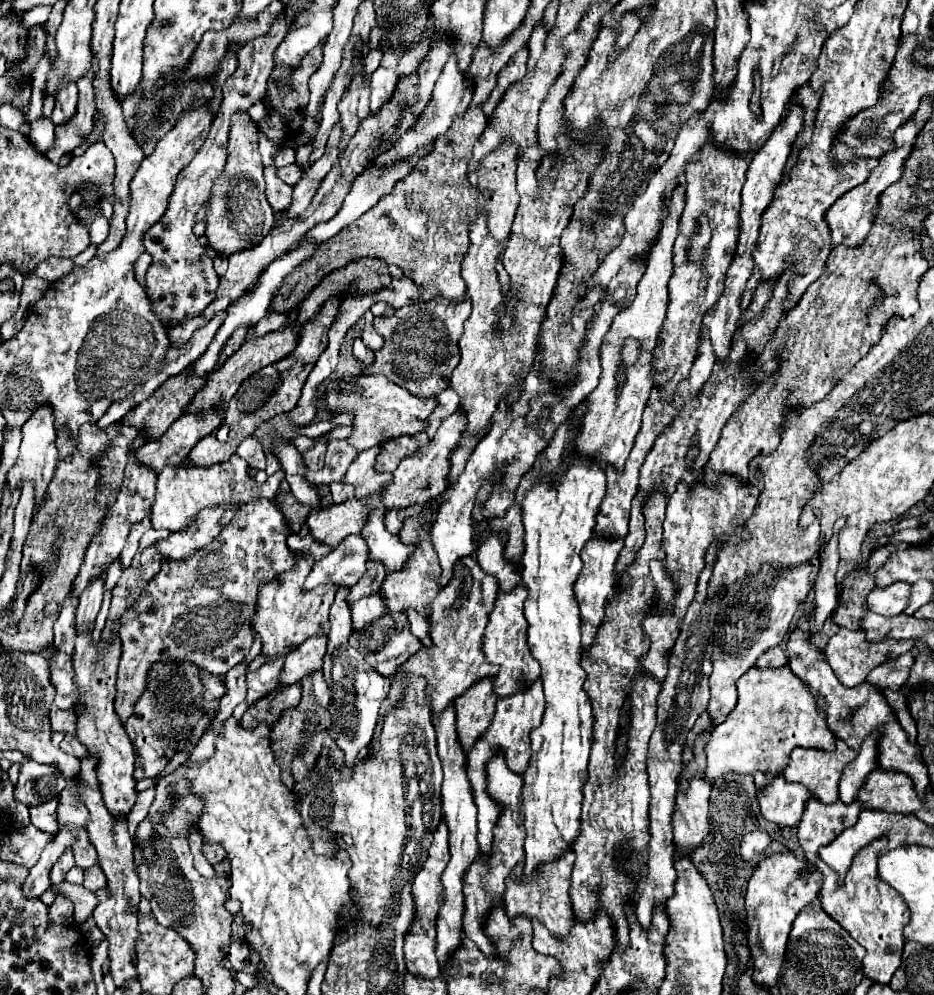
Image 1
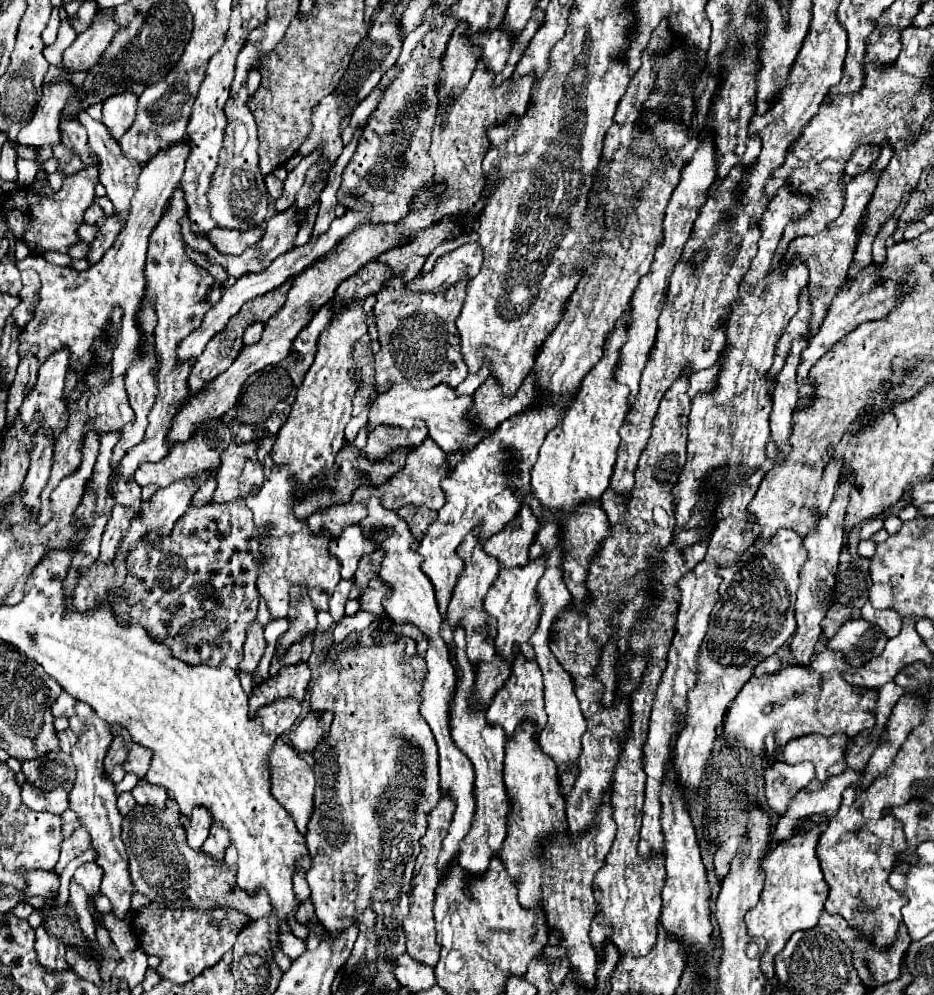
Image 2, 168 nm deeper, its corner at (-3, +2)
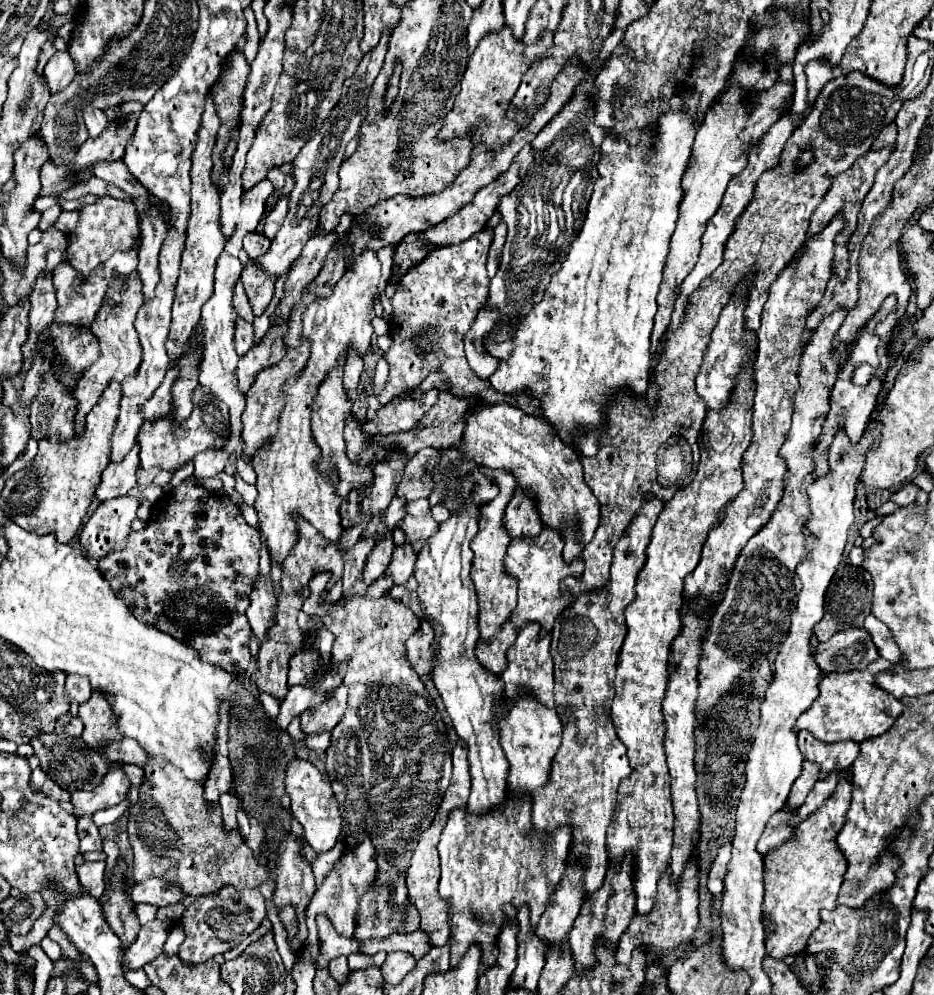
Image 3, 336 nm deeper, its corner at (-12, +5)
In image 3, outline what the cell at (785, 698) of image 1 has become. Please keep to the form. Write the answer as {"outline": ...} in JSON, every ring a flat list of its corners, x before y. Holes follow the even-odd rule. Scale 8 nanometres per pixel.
{"outline":[[878,658,866,670,852,670,842,674,826,672,822,676,818,700,812,704,812,708,808,708,808,712,798,718,796,730,808,730,824,742,864,742,866,738,876,738,888,732,894,718,902,714,902,704,890,692,884,692,874,684,874,674,888,668,890,664,884,658]]}

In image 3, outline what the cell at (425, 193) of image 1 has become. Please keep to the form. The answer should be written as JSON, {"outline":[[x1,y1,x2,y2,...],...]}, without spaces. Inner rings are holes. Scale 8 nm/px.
{"outline":[[504,26,496,34,488,34,486,38,482,38,468,60,468,68,460,84,460,94,456,96,454,108,448,112,436,140,444,142,452,138,470,138,472,144,484,144,492,152,500,152,518,132,518,126,512,126,512,122,508,122,504,114,520,86,520,78,536,60,540,60,548,52,550,46,552,32,544,32,544,36,536,44,526,46,520,40,512,38,508,26]]}

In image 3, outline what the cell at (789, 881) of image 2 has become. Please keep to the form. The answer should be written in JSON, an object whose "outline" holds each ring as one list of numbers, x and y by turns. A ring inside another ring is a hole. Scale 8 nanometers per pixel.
{"outline":[[842,778,834,790,834,798,830,798,818,812,814,812,808,820,798,824,798,834,790,840,786,840,780,848,770,850,764,856,764,906,762,906,762,920,764,920,764,934,766,934,766,952,768,956,776,960,784,960,786,956,796,956,804,950,804,944,808,942,808,936,820,926,820,910,822,908,836,908,836,898,844,880,846,872,846,860,840,854,834,836,844,824,844,814,850,806,850,790,852,786]]}

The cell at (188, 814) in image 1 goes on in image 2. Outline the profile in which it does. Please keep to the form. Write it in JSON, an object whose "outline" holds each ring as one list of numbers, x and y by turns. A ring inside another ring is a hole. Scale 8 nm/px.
{"outline":[[145,777,139,779,139,783,133,787,131,795,133,795,133,799,135,799,139,805,157,805,157,807,161,807,161,805,167,801,165,789,147,783]]}

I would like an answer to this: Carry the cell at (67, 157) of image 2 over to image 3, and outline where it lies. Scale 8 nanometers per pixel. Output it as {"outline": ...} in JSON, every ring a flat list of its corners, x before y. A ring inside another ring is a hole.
{"outline":[[48,160,44,168,40,168,40,196,52,196,56,192,70,188,70,184,64,180,64,172,68,172,68,164,52,164,52,160]]}

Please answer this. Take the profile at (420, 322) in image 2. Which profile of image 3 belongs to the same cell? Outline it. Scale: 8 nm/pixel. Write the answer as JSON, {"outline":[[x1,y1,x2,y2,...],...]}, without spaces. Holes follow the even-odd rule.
{"outline":[[482,230,462,244,436,248,422,260,422,264,416,264,416,268,410,268,408,274,398,280,396,292,392,296,392,306,394,306,394,312,390,318,392,346,384,354,384,360,390,366,390,376,382,394,378,396,380,404,388,404,392,398,406,392,406,386,418,386,432,372,444,372,448,380,452,382,452,392,456,396,458,392,460,396,462,394,478,396,480,392,490,388,490,382,480,380,468,366,468,360,464,356,464,344,462,344,464,334,470,330,470,326,476,320,480,304,484,304,484,300,488,298,490,280,486,276,486,256,488,256,490,242,492,242,492,230]]}

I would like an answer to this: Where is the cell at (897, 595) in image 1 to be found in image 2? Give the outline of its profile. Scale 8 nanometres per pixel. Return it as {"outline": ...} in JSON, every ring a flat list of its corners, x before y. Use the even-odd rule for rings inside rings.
{"outline":[[869,603,863,605,861,609,861,619,865,619,871,625,877,625,887,639,893,639,899,635,901,631,901,623,899,623,899,615,895,615,895,611,877,611,873,609]]}

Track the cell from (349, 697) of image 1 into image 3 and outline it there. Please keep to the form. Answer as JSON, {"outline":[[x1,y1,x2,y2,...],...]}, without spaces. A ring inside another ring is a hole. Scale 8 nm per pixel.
{"outline":[[366,538,366,540,358,540,358,544,354,548,350,548,346,554,344,554,344,596,348,596,354,588,354,582,360,578,364,566,366,566,366,560,372,552,372,548,376,546,376,542,372,538]]}

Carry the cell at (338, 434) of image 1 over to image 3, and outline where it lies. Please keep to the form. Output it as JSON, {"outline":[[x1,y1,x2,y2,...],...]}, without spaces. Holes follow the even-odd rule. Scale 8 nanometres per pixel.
{"outline":[[380,358,376,366,376,374,374,374,374,396,378,396,384,390,386,378,388,378,388,364,384,358]]}

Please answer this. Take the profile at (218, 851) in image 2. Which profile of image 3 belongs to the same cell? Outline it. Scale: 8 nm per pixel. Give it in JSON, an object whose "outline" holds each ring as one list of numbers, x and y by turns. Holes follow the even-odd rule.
{"outline":[[222,794,220,796,220,810,222,810,222,818,224,818,224,828,226,830,238,830,238,822,236,822,236,804,234,804,234,796]]}

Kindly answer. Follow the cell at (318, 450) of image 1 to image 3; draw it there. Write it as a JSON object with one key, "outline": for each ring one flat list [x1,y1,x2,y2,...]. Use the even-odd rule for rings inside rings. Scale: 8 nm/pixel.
{"outline":[[364,250,346,270,346,274,336,282,334,294,310,304,304,312,302,334,308,334,312,340,310,360,296,384,286,382,282,386,282,392,286,394,286,406,280,414,280,428,276,438,272,440,272,444,264,446,252,456,252,466,258,476,258,498,254,502,254,508,260,520,260,528,266,534,266,546,272,564,282,564,284,556,288,556,288,552,296,546,296,540,300,538,296,518,304,518,306,522,310,522,326,540,336,544,340,542,344,528,338,516,338,508,342,504,342,496,336,492,338,472,336,468,328,472,320,470,322,452,312,436,310,412,320,382,324,382,324,376,328,376,328,372,336,368,340,356,348,354,350,350,358,352,358,356,368,354,374,332,372,308,376,302,380,276,382,272,376,252]]}

